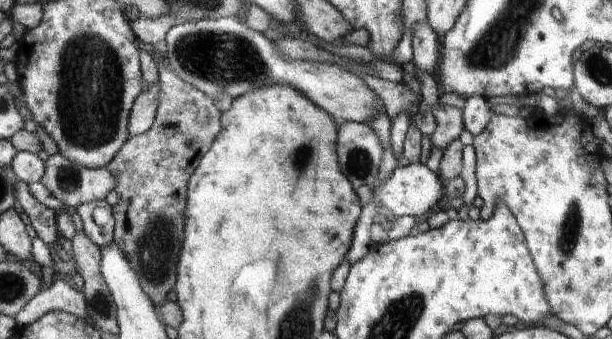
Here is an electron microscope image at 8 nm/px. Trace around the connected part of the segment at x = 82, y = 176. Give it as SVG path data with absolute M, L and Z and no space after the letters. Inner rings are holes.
M61 152L51 156L46 161L46 176L44 176L42 183L46 184L46 188L50 188L50 192L63 200L66 205L77 209L82 204L107 200L108 194L112 190L116 190L116 176L110 172L108 167L90 168L82 166L68 160Z

